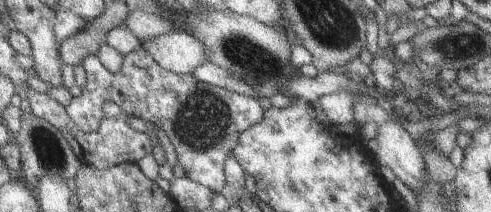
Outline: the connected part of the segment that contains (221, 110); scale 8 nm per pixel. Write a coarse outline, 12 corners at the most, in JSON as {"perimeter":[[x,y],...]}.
{"perimeter":[[141,46],[96,54],[65,112],[97,130],[105,102],[165,132],[214,194],[256,98],[167,71]]}

